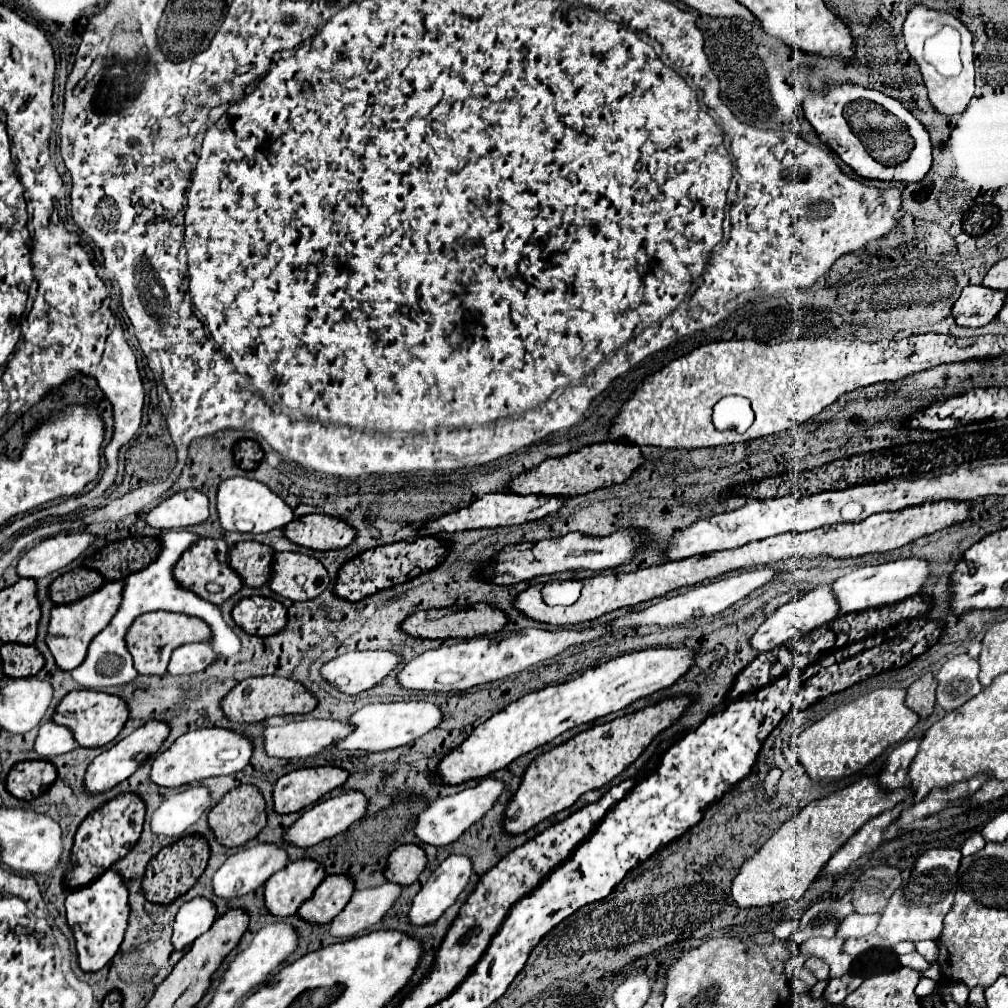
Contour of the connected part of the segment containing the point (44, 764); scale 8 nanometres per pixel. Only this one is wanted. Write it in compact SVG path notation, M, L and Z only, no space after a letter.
M45 759L21 761L11 767L5 787L13 797L31 801L39 797L55 779L57 779L57 769L53 763Z

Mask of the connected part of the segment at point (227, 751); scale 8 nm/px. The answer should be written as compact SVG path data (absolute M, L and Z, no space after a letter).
M203 727L197 731L189 731L185 735L181 735L179 739L175 739L175 743L159 753L153 763L151 763L151 771L149 771L149 781L159 785L159 787L181 787L181 785L189 785L193 781L203 781L207 777L217 777L217 775L231 775L241 771L249 759L251 759L251 743L229 729L221 729L221 727Z

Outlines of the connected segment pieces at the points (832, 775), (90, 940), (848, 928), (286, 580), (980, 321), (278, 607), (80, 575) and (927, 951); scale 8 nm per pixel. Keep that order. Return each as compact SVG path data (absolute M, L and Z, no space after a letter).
M875 689L847 705L837 707L791 739L791 749L801 759L811 781L841 781L859 773L887 747L899 743L919 721L905 705L905 689Z
M113 869L105 871L91 885L69 893L65 901L65 909L67 909L67 923L75 937L77 963L81 971L93 973L103 969L111 961L111 957L117 953L127 929L129 899L127 899L127 887L123 877L115 873Z
M859 913L847 915L841 921L841 927L837 927L837 937L841 937L841 939L863 937L863 935L875 931L873 927L877 927L877 923L879 923L879 915L859 915Z
M275 553L273 577L267 587L291 601L309 601L323 593L329 585L325 567L309 555Z
M969 285L953 305L953 317L961 327L985 327L1005 303L1005 291L985 285Z
M267 597L241 599L233 611L233 621L249 635L269 637L279 633L287 623L287 611L281 603Z
M85 567L71 569L71 571L59 575L49 585L49 597L55 605L73 603L73 601L97 591L103 583L105 583L105 579L97 571L91 571Z
M917 941L915 943L917 953L921 953L927 961L935 961L937 959L937 945L935 941Z

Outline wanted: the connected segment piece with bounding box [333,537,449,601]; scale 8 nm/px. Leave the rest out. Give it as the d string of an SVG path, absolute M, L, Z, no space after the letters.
M419 537L419 539L411 541L411 543L399 541L399 543L367 549L367 551L359 553L357 557L349 559L341 567L341 571L337 573L337 583L333 587L333 593L339 599L361 601L361 599L369 597L369 595L373 595L373 593L377 593L381 589L405 583L411 577L437 567L443 561L443 555L447 553L447 549L449 549L449 545L445 541L439 541L437 537Z

